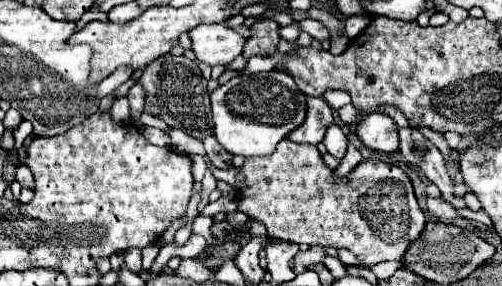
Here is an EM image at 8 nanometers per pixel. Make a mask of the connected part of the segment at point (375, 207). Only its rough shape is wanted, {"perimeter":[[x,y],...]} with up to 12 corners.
{"perimeter":[[315,145],[247,159],[271,239],[399,261],[423,227],[403,169],[337,179]]}

